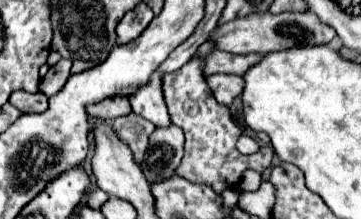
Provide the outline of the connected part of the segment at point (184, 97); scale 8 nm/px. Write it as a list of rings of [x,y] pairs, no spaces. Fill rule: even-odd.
[[[190,59],[178,71],[168,73],[162,83],[170,119],[174,125],[182,127],[184,137],[186,137],[184,157],[176,173],[192,183],[204,183],[204,185],[210,185],[216,193],[224,193],[226,189],[236,187],[240,183],[242,173],[246,169],[254,169],[262,173],[266,167],[270,167],[274,150],[270,146],[262,146],[257,154],[242,155],[236,149],[236,141],[242,131],[232,121],[230,109],[226,105],[218,105],[216,99],[208,93],[210,89],[206,85],[206,79],[200,67],[202,63],[198,59]]]

